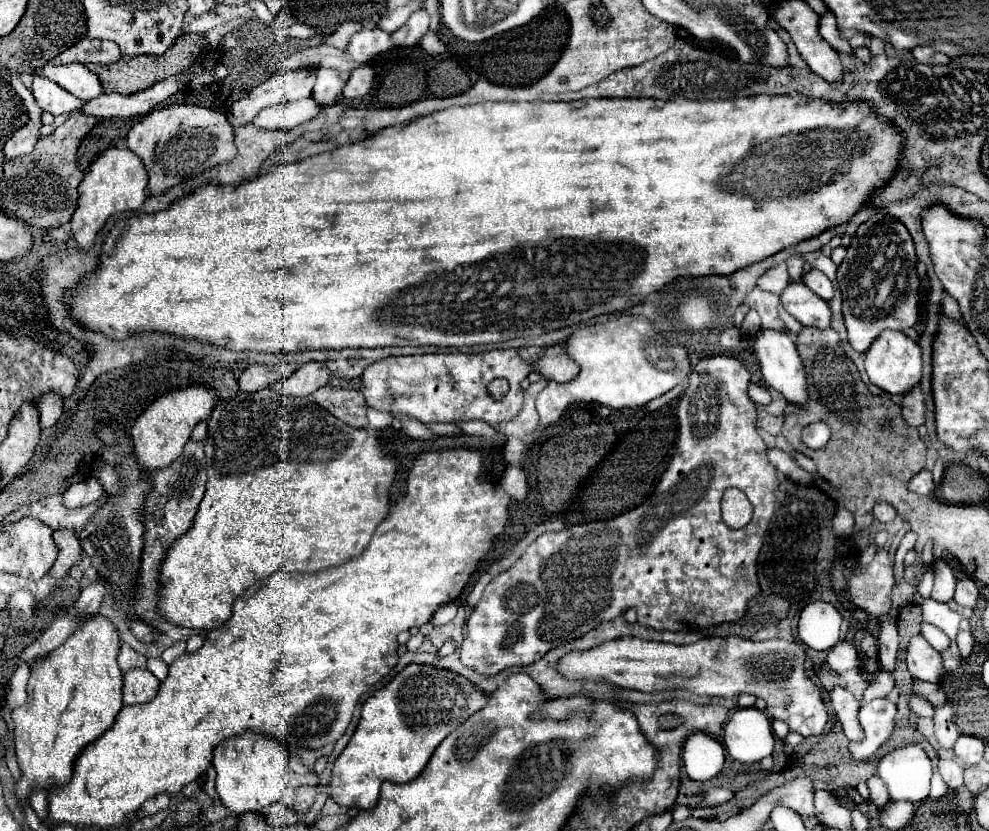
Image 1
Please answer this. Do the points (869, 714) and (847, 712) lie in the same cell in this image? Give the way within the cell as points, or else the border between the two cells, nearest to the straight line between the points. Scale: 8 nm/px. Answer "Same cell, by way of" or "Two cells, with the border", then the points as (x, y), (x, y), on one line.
Two cells, with the border (850, 741), (862, 742), (865, 739), (865, 731), (863, 730), (863, 727), (861, 726), (858, 717), (861, 703)

